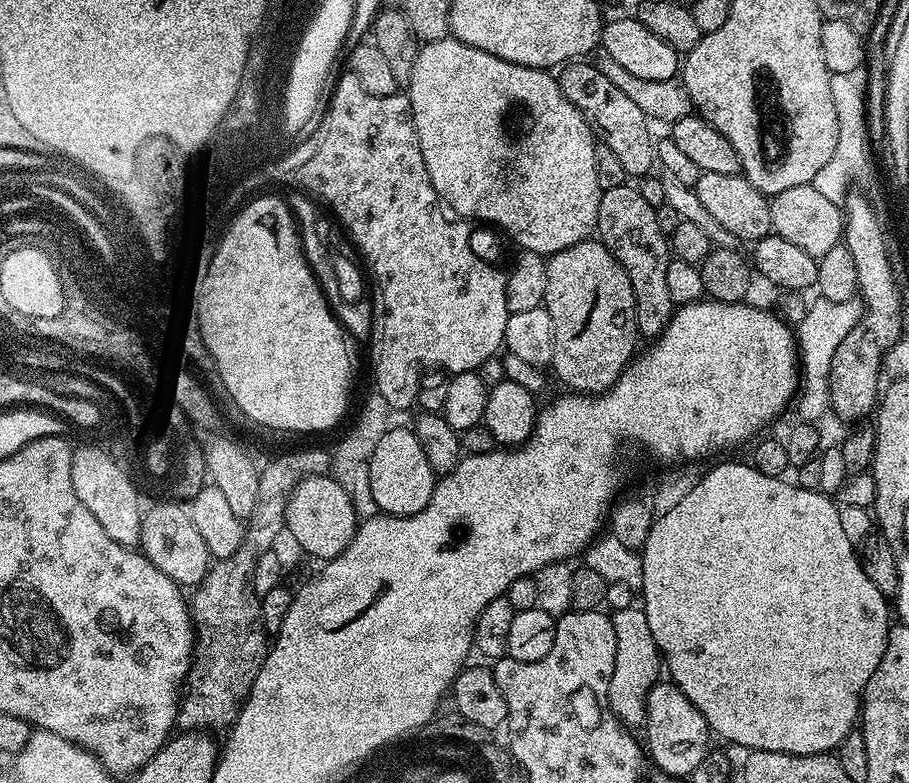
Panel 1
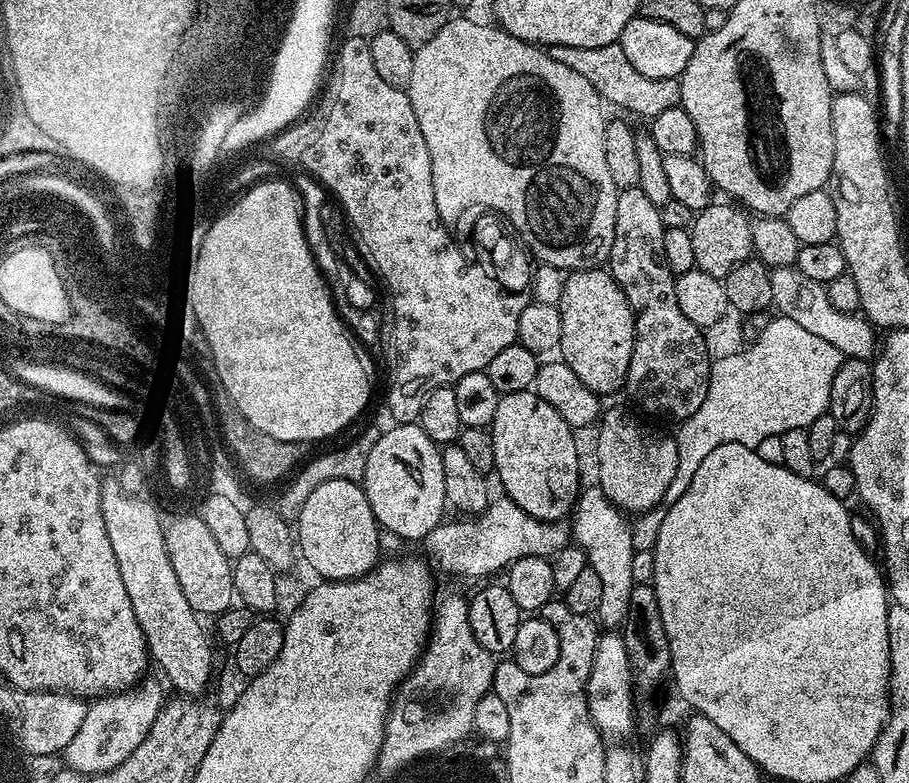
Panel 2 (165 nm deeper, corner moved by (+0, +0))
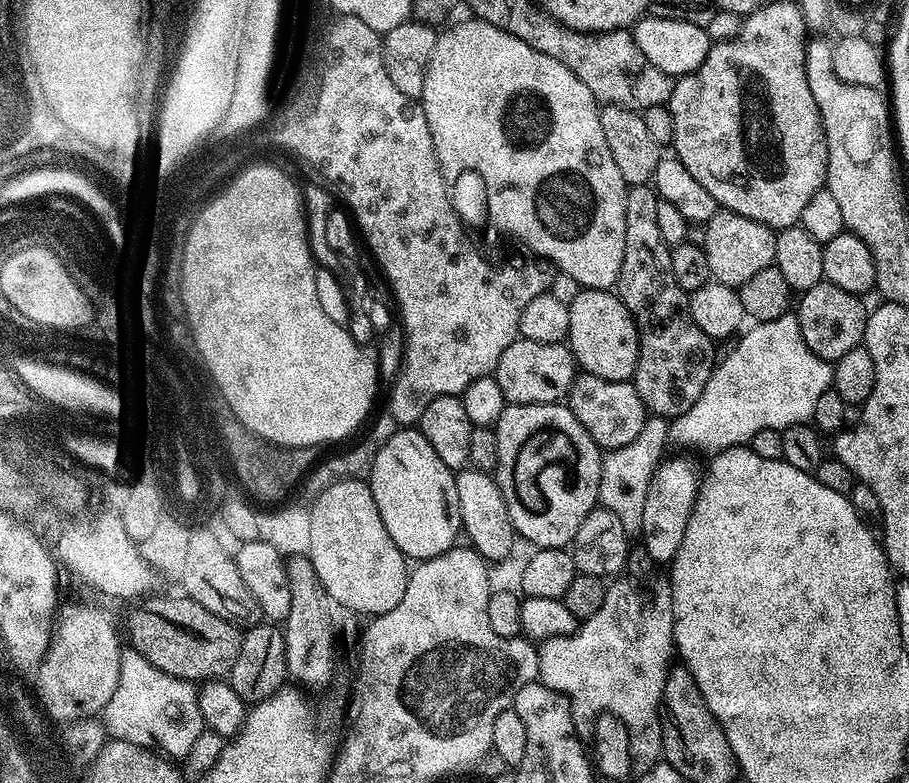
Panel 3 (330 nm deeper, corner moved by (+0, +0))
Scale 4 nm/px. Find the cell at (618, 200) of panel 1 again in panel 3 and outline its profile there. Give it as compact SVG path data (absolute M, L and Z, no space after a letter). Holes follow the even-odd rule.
M651 183L631 185L626 194L626 254L622 258L622 270L615 287L620 301L634 318L640 339L638 362L631 382L647 411L653 416L665 418L686 414L686 410L690 410L690 406L702 398L702 390L706 390L706 382L710 382L712 370L718 363L717 345L700 329L690 314L689 293L684 292L678 282L674 282L674 270L670 270L671 257L671 247L658 231L658 197L655 187Z

